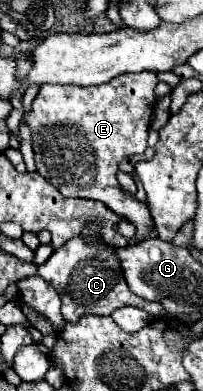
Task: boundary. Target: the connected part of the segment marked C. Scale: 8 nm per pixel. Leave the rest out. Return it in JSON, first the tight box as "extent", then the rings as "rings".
{"extent":[38,237,162,323],"rings":[[[80,237],[70,239],[64,247],[56,249],[54,255],[38,267],[38,275],[44,277],[50,285],[56,287],[62,299],[62,315],[68,323],[78,323],[80,317],[86,315],[112,315],[112,311],[134,305],[138,309],[144,309],[152,317],[160,315],[162,305],[156,301],[144,301],[138,295],[134,295],[120,271],[118,257],[114,251],[106,245],[88,245]]]}

